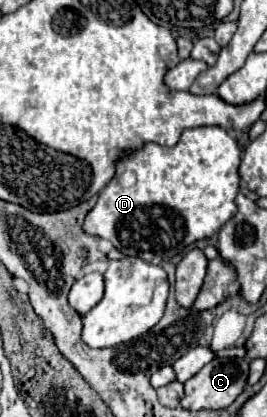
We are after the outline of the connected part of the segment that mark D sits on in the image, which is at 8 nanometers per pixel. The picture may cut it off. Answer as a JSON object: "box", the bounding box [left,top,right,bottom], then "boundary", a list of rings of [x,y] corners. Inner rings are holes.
{"box":[83,126,241,260],"boundary":[[[201,126],[201,128],[191,128],[191,130],[185,130],[179,138],[179,142],[175,146],[159,146],[159,144],[153,144],[153,142],[147,142],[143,144],[139,150],[131,150],[131,152],[125,152],[117,164],[115,164],[115,176],[113,180],[99,192],[99,198],[97,198],[97,204],[93,206],[93,210],[85,216],[85,222],[83,222],[83,230],[85,234],[93,234],[93,236],[99,236],[99,238],[105,238],[109,242],[113,242],[113,246],[123,252],[125,256],[143,256],[145,260],[145,254],[159,254],[161,258],[165,260],[171,260],[171,256],[179,254],[183,248],[187,248],[189,244],[197,242],[197,240],[203,240],[203,238],[211,238],[213,234],[217,234],[221,230],[221,226],[235,216],[237,212],[237,206],[235,206],[235,196],[239,192],[239,162],[241,162],[241,150],[237,146],[237,142],[219,126]]]}

